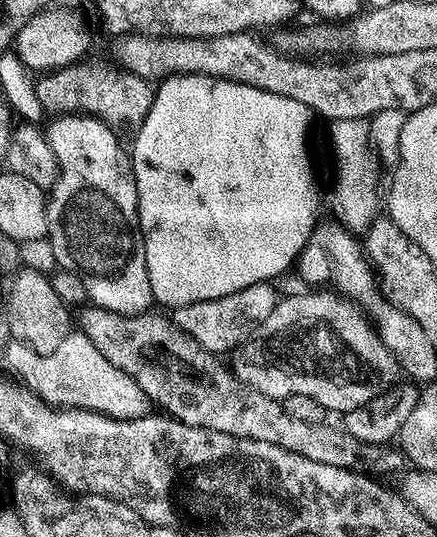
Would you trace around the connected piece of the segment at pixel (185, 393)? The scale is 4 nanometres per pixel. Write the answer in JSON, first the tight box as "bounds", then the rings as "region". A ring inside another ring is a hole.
{"bounds":[81,307,405,479],"region":[[[90,307],[91,309],[84,308],[83,325],[81,331],[93,343],[93,347],[97,347],[97,351],[101,351],[101,355],[105,355],[105,359],[109,359],[109,363],[113,363],[113,367],[117,367],[121,371],[125,371],[125,375],[129,375],[129,379],[133,379],[137,383],[137,387],[141,387],[141,391],[145,391],[145,395],[151,400],[152,406],[158,407],[159,405],[164,414],[169,417],[174,417],[176,421],[185,423],[189,427],[197,427],[198,429],[208,429],[213,435],[224,433],[227,437],[240,437],[238,439],[243,443],[273,443],[277,447],[285,447],[285,451],[293,451],[293,455],[305,455],[305,459],[313,459],[315,463],[329,463],[329,467],[341,467],[348,469],[354,473],[364,473],[366,477],[374,477],[376,479],[388,479],[394,473],[399,473],[405,466],[405,458],[402,450],[394,444],[388,443],[385,445],[378,445],[377,443],[365,443],[361,439],[357,439],[357,435],[349,435],[349,431],[340,427],[338,424],[331,425],[332,423],[305,423],[302,419],[296,419],[294,415],[289,415],[289,411],[283,405],[282,400],[265,395],[261,391],[257,391],[252,385],[244,382],[242,376],[230,373],[217,358],[214,357],[212,350],[206,345],[199,342],[198,336],[186,333],[179,325],[174,325],[167,317],[162,317],[161,314],[155,313],[156,311],[148,311],[145,313],[134,313],[133,315],[121,315],[114,313],[108,309],[101,309],[98,307]]]}

